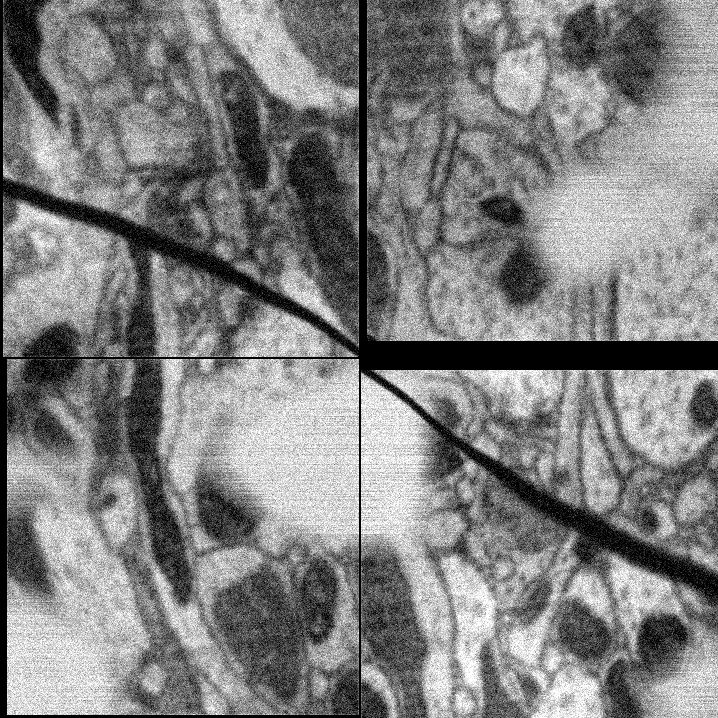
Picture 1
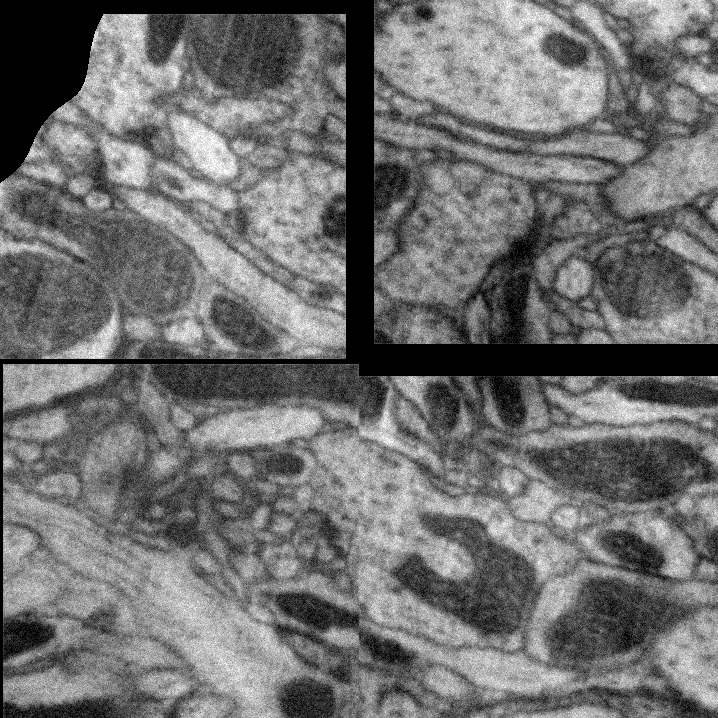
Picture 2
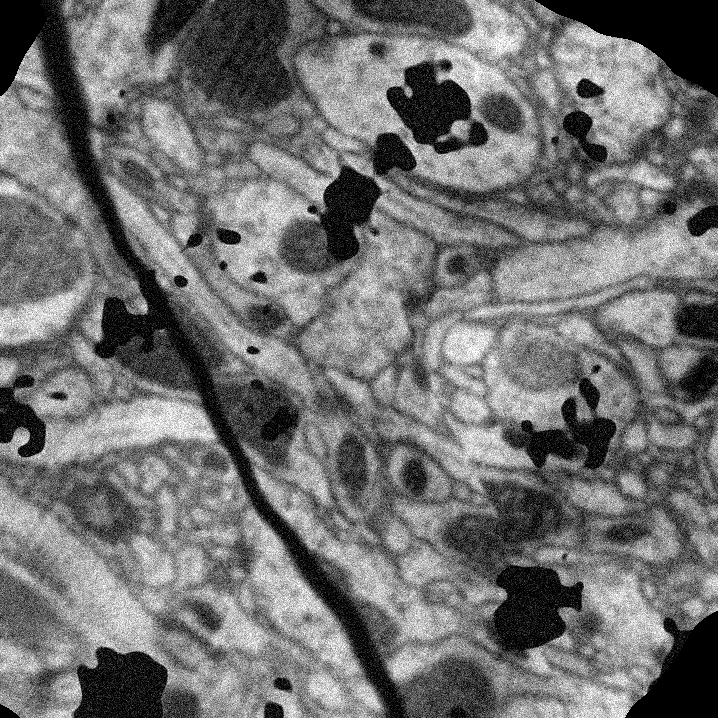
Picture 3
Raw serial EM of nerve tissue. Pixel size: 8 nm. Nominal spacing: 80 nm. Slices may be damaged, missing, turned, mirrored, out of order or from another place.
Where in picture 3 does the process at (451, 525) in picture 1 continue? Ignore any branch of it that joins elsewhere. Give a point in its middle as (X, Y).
(468, 405)

